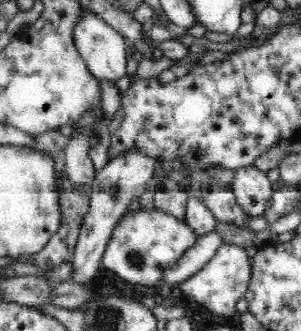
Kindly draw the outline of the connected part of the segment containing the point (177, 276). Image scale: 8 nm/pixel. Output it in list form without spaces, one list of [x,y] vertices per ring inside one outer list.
[[[216,232],[199,236],[196,245],[188,247],[184,251],[184,255],[164,271],[164,281],[175,284],[175,286],[180,282],[188,281],[192,275],[196,275],[216,255],[218,247],[222,244],[222,239]]]

